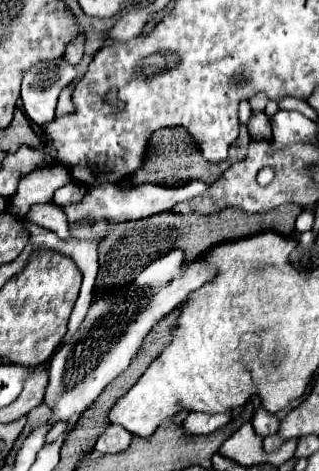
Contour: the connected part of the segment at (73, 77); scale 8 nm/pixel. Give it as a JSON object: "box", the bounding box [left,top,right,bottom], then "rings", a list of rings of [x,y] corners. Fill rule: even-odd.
{"box":[21,56,77,126],"rings":[[[63,56],[39,62],[25,72],[21,84],[21,100],[25,114],[37,124],[47,126],[55,118],[55,106],[59,94],[77,82],[77,68],[71,66]]]}

